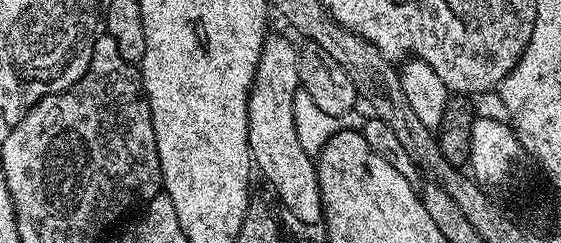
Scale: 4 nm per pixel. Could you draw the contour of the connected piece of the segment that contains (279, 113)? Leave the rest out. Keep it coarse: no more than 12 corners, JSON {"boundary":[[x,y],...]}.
{"boundary":[[269,33],[248,90],[248,147],[280,202],[324,220],[294,128],[298,50]]}

